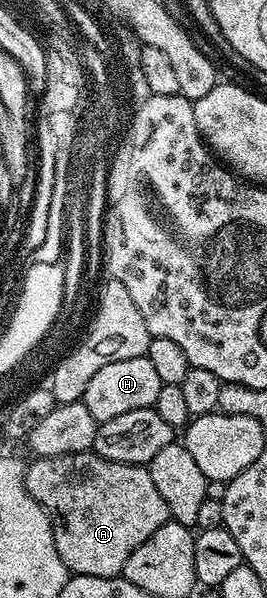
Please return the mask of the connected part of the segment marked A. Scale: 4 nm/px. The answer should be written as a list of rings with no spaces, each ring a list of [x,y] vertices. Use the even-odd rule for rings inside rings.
[[[95,452],[33,457],[31,461],[24,471],[24,487],[51,518],[58,556],[62,556],[62,564],[73,575],[85,574],[98,578],[123,575],[124,565],[133,552],[170,521],[166,500],[162,500],[158,488],[154,488],[154,480],[150,480],[150,472],[144,466],[111,462]]]

